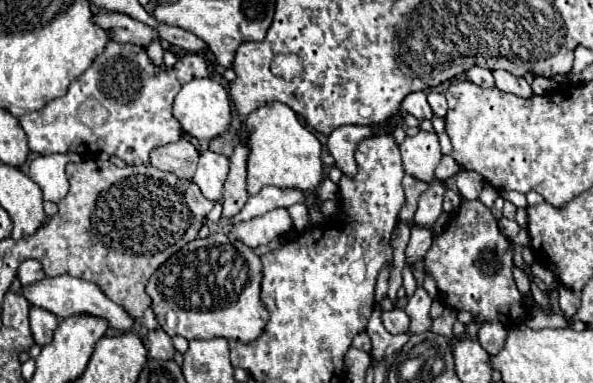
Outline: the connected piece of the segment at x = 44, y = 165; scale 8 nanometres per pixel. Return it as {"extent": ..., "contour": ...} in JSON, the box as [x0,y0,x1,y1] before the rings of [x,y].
{"extent":[29,153,82,203],"contour":[[[77,153],[39,155],[31,161],[29,167],[29,179],[35,181],[41,191],[45,201],[59,203],[69,189],[65,167],[69,162],[81,162],[82,157]]]}

